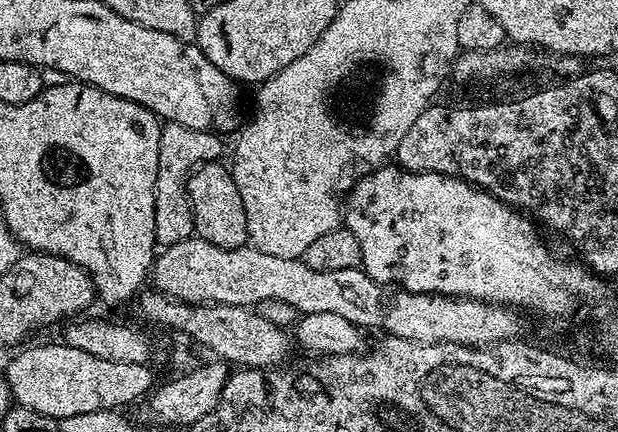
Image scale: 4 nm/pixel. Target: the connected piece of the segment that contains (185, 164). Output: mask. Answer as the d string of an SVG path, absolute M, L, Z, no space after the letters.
M162 123L159 134L159 170L155 174L155 238L158 245L178 244L194 235L189 177L201 165L222 159L221 140L222 137L214 131L204 132L178 124Z

